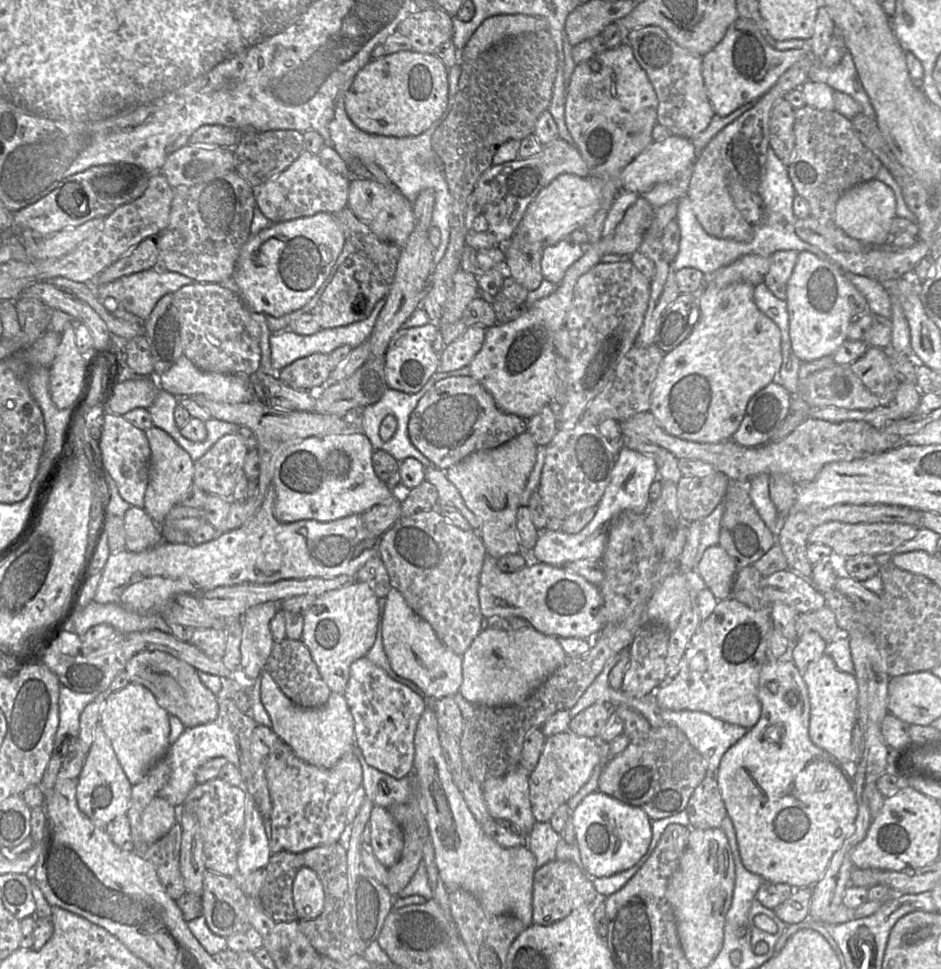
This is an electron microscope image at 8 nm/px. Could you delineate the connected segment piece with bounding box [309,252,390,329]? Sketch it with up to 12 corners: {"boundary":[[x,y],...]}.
{"boundary":[[363,253],[338,268],[309,312],[321,329],[367,319],[390,291]]}

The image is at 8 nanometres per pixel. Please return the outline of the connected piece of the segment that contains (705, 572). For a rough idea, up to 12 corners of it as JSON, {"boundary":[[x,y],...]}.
{"boundary":[[719,545],[697,565],[717,600],[731,597],[737,571]]}

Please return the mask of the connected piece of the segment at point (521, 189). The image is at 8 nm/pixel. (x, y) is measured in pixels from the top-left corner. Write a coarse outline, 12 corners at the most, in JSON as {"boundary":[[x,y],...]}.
{"boundary":[[560,137],[490,166],[468,198],[465,245],[503,247],[563,173],[590,176]]}

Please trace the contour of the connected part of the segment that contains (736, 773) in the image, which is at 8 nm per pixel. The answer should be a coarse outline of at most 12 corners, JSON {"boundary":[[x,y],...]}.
{"boundary":[[790,659],[714,777],[744,867],[812,888],[855,830]]}

